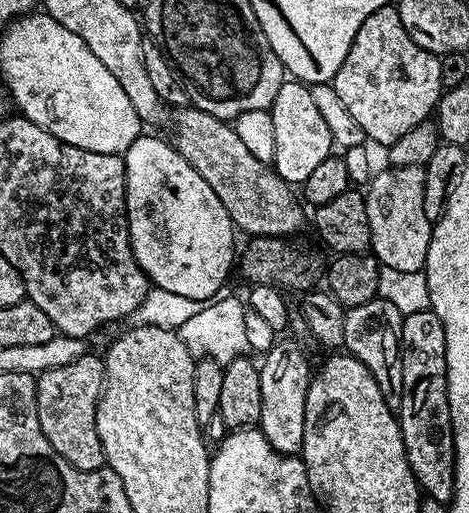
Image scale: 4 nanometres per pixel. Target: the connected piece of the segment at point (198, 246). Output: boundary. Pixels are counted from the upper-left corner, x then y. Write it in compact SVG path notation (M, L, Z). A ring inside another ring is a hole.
M149 135L137 137L132 143L132 147L126 149L124 160L126 162L126 222L130 228L130 242L136 263L150 278L151 286L164 291L173 291L175 295L185 295L188 299L196 299L203 303L217 298L223 292L222 284L225 283L230 269L232 273L236 265L236 245L234 249L236 230L224 203L220 203L220 199L216 199L216 191L212 191L212 187L208 187L208 183L204 183L204 179L200 179L198 172L179 155L169 140L161 141L160 138L149 137Z

